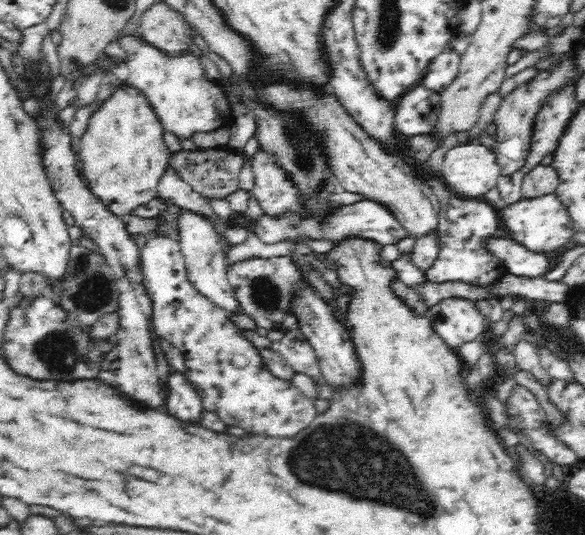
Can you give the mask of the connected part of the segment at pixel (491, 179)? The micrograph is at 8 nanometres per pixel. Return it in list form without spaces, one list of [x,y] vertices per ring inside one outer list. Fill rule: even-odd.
[[[479,141],[464,143],[455,146],[444,154],[442,166],[440,166],[440,178],[457,192],[458,196],[472,199],[483,198],[491,188],[497,186],[501,168],[498,164],[495,152],[492,148],[483,146]]]

